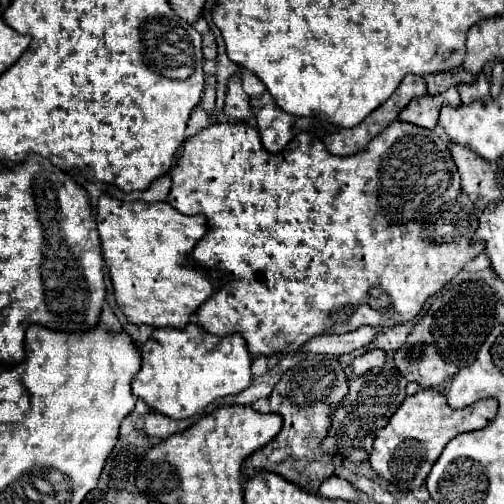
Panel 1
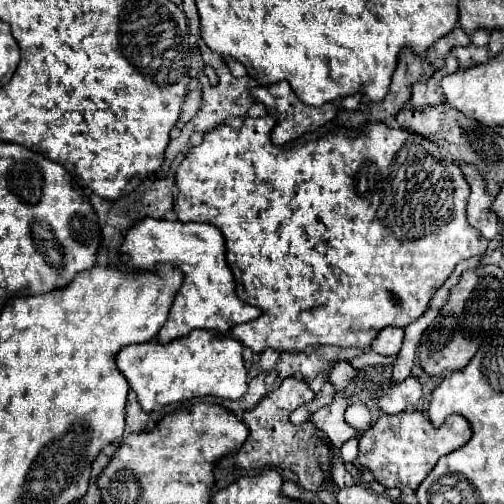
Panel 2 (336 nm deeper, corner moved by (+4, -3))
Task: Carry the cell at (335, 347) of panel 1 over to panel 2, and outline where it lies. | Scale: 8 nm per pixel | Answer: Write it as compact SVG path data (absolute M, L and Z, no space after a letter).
M384 327L374 341L370 343L370 349L380 353L380 355L396 355L402 347L402 339L404 339L404 329L400 327Z

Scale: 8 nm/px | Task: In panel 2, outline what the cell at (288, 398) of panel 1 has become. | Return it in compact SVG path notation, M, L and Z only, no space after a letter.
M296 377L284 379L276 391L268 393L254 409L244 413L242 421L248 425L250 435L244 441L244 445L238 449L238 453L224 457L218 465L246 469L246 471L254 471L254 469L292 471L296 475L296 481L300 487L318 493L324 485L328 485L332 495L336 495L338 485L332 479L330 439L312 421L306 421L302 425L290 423L290 413L296 407L300 407L312 399L314 399L314 391L310 389L310 385L306 381L296 379Z

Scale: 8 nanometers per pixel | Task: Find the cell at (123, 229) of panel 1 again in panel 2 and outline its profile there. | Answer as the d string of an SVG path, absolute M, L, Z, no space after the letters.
M144 217L128 229L120 245L120 255L128 257L128 265L134 271L154 271L156 265L170 263L184 275L180 295L174 297L168 321L156 335L160 343L170 343L176 337L188 335L192 329L228 333L232 325L252 321L260 315L260 309L238 299L234 291L234 275L226 263L224 237L220 229L210 223L180 223Z

